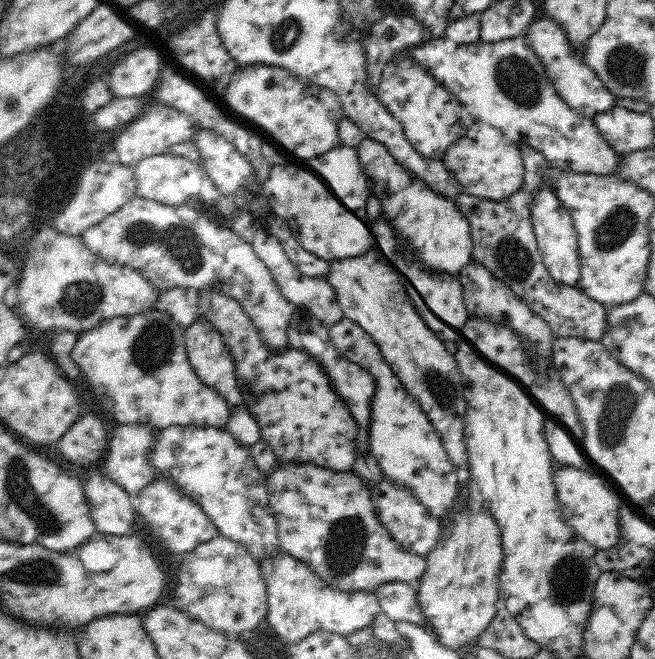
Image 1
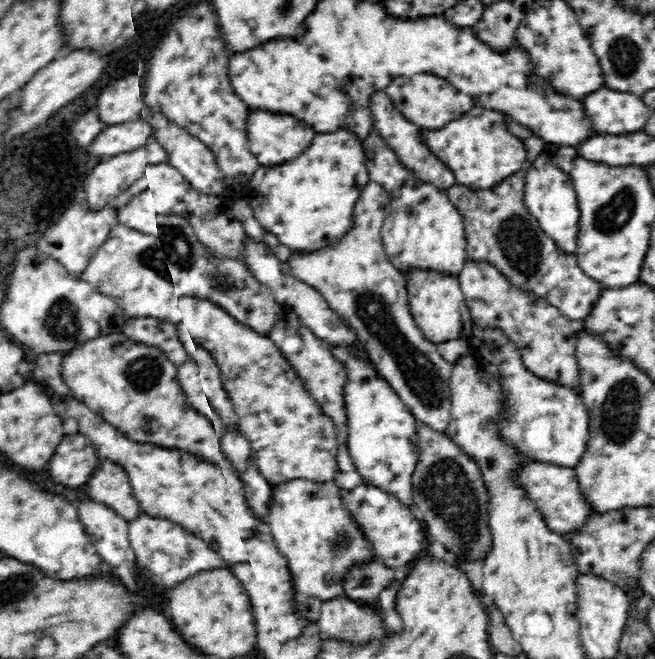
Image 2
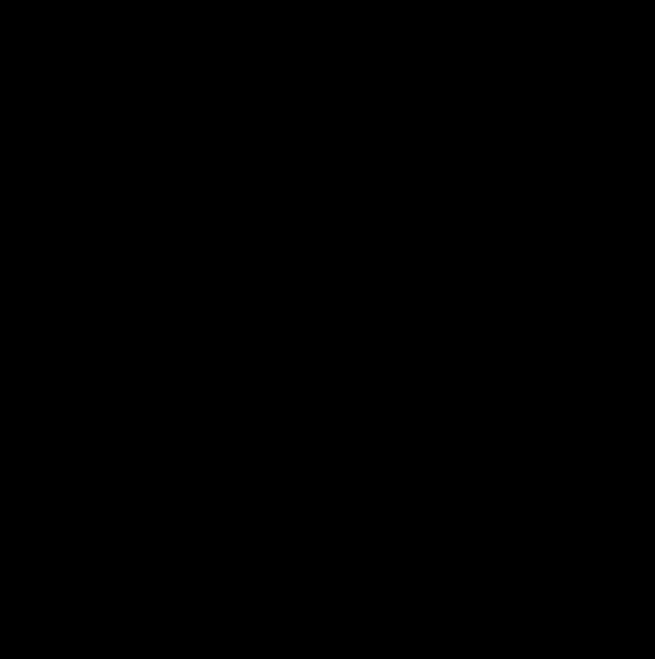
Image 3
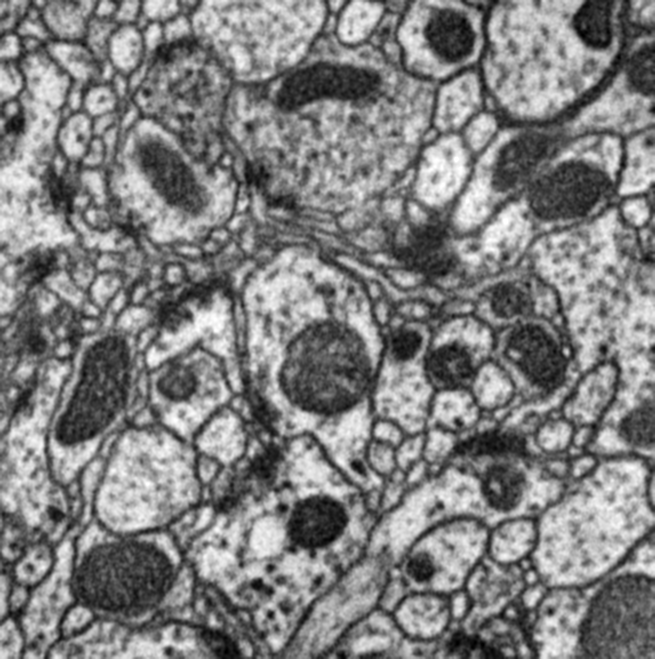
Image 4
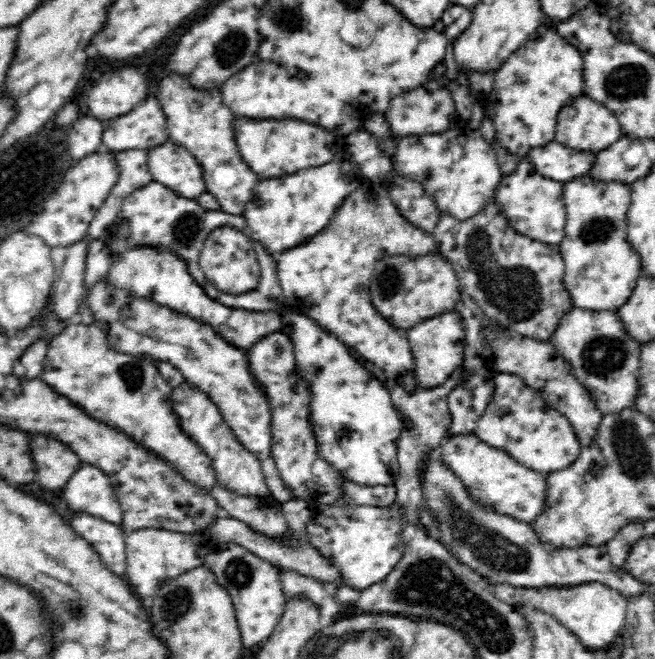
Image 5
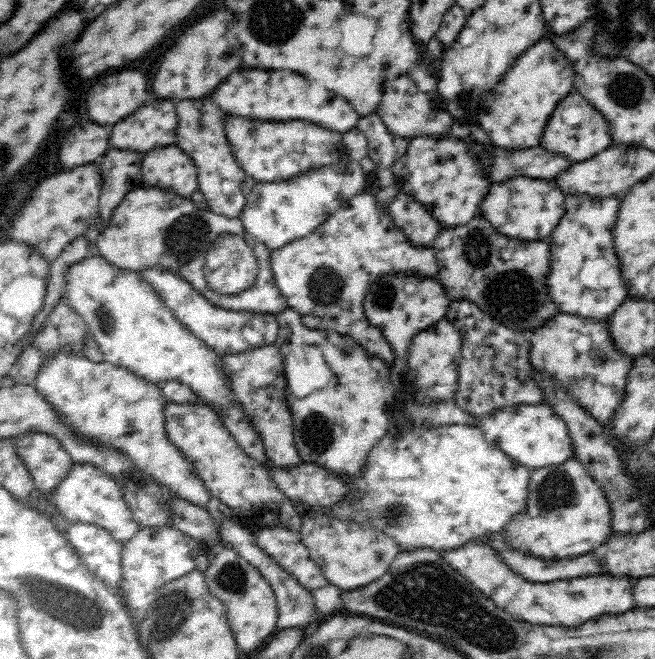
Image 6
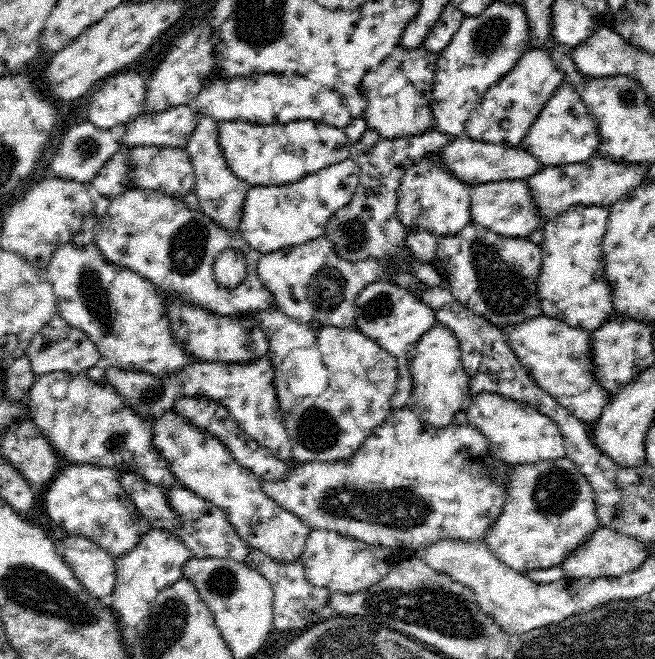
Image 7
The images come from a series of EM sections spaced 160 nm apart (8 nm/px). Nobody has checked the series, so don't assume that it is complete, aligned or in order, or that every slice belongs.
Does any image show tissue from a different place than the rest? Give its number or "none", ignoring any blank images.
4

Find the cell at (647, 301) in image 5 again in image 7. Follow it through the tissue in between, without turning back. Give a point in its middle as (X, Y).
(623, 347)

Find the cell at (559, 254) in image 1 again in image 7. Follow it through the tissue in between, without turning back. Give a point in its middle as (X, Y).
(507, 208)

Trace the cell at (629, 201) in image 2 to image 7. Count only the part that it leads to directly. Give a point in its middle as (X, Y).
(573, 286)

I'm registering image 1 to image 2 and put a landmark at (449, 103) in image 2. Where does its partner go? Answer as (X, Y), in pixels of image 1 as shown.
(445, 121)

